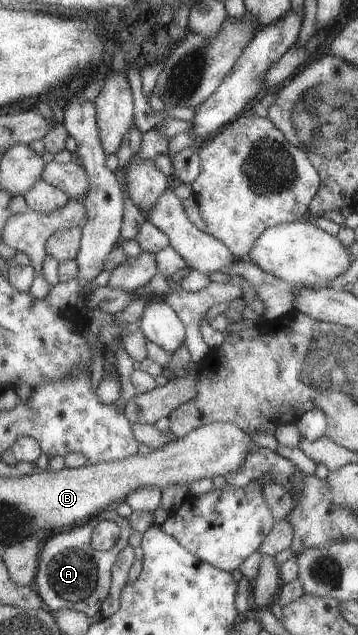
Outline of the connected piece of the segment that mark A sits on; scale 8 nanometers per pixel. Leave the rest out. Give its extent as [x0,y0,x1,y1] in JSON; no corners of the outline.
[34,510,133,618]

